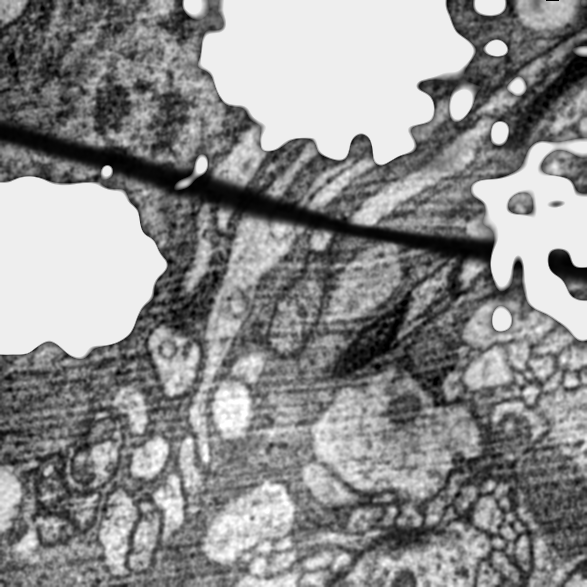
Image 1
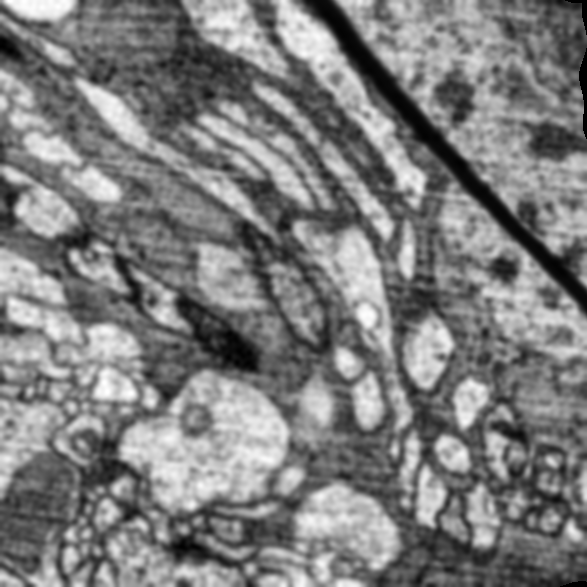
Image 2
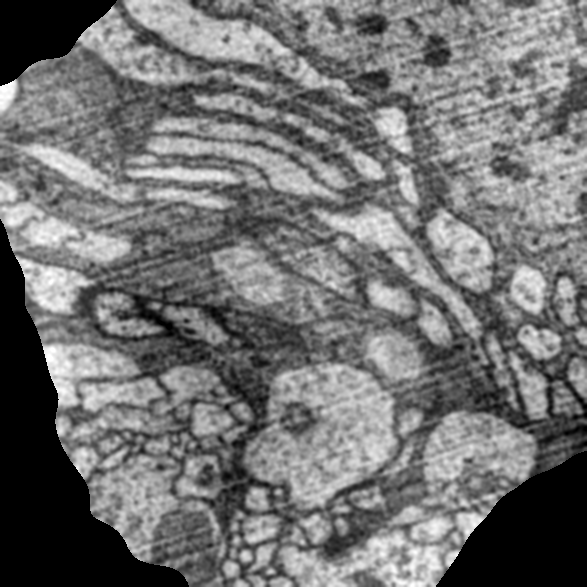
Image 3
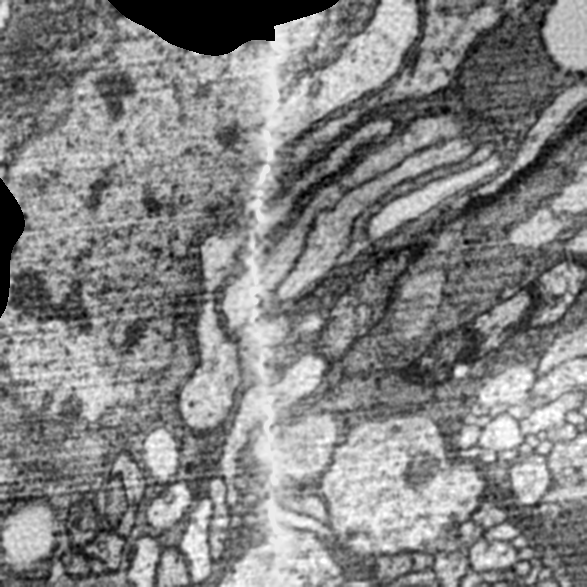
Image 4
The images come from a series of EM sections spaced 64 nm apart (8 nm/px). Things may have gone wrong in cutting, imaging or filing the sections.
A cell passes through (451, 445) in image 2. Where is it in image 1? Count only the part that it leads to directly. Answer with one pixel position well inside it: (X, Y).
(148, 461)

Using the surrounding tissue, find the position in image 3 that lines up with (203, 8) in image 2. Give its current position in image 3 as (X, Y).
(122, 57)

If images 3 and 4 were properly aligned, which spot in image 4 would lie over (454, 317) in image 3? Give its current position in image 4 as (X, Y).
(243, 457)

